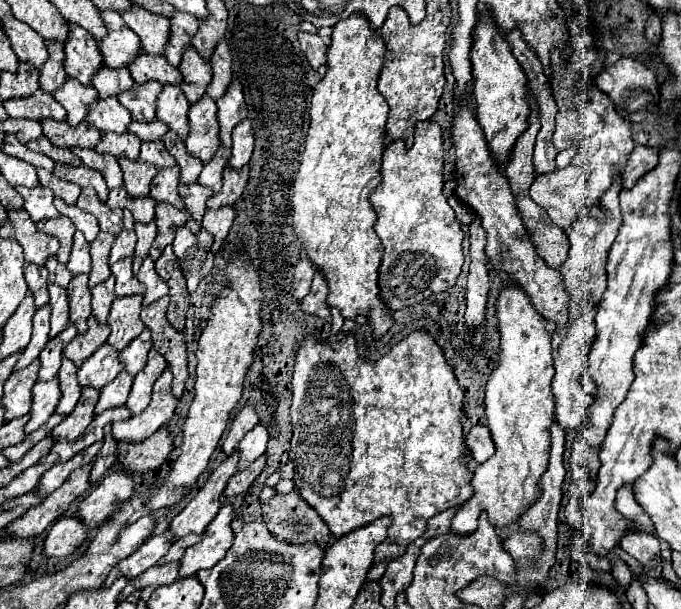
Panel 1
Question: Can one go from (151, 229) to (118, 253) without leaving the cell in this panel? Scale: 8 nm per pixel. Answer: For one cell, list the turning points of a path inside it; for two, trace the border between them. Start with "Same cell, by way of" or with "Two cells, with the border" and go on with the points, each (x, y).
Two cells, with the border (133, 259), (135, 257), (135, 248), (137, 243), (137, 235), (135, 232), (136, 221)

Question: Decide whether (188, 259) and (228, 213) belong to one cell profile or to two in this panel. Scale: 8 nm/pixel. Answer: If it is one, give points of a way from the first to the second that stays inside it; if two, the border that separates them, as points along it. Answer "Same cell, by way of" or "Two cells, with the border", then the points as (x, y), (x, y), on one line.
Two cells, with the border (202, 229), (205, 229), (207, 232), (209, 232), (209, 234), (213, 235), (214, 242), (211, 246), (211, 252), (214, 253)

